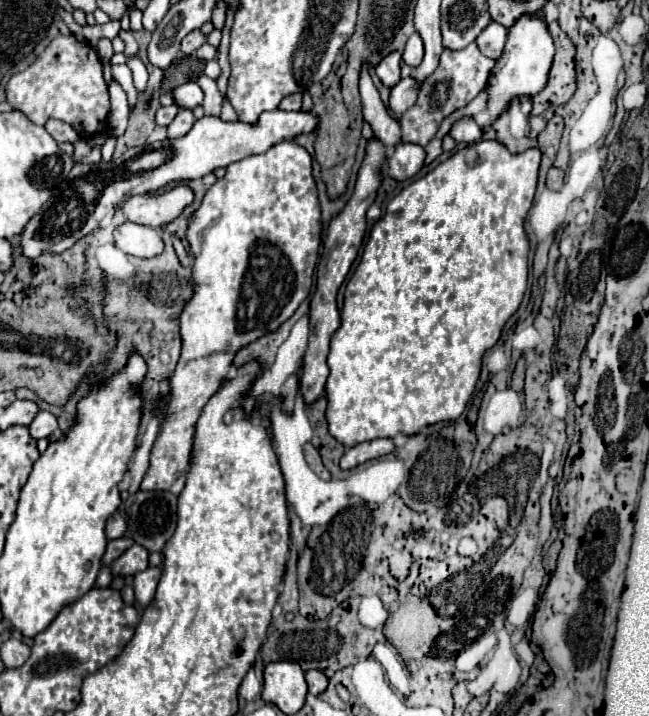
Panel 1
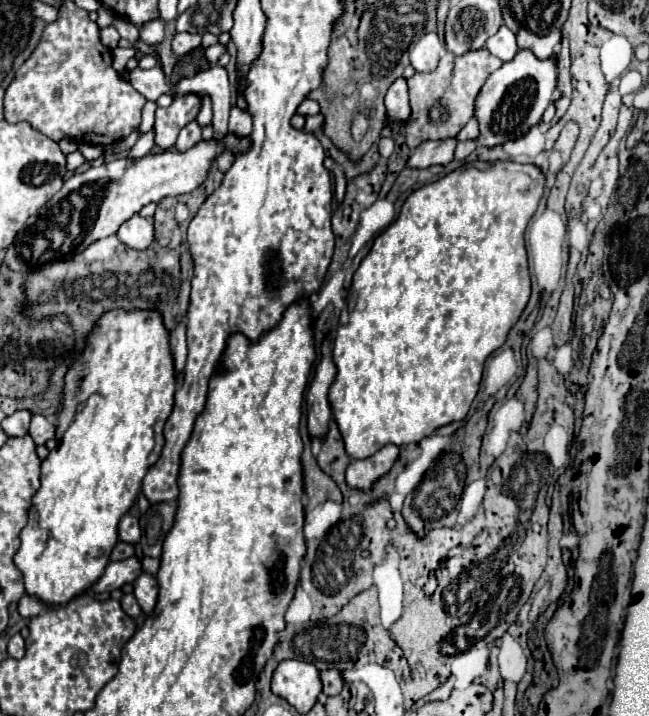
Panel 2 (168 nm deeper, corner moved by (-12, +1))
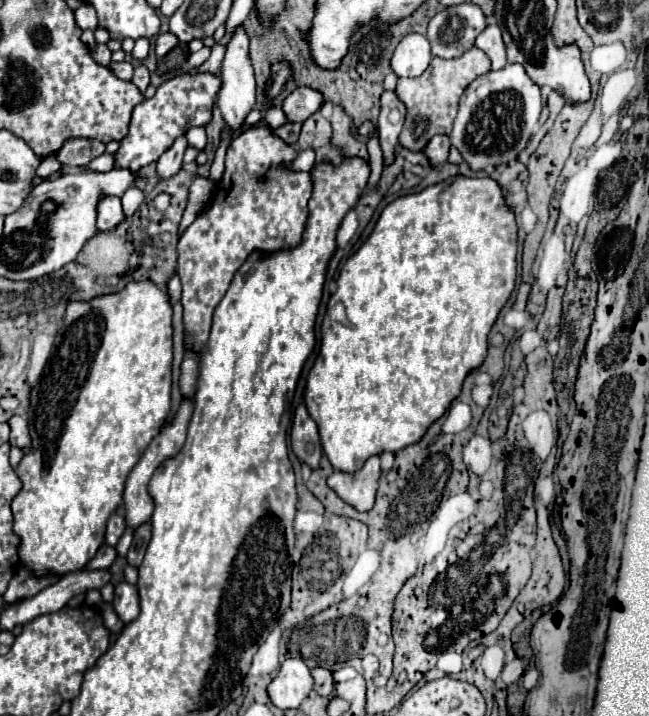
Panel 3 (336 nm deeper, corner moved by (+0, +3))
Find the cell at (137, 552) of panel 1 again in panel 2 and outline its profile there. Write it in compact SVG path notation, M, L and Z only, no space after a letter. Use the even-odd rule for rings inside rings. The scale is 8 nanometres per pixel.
M136 558L120 560L120 562L110 562L104 570L104 574L88 588L86 594L96 594L96 592L112 592L116 588L122 588L124 584L130 584L136 580L136 576L142 574L140 562Z

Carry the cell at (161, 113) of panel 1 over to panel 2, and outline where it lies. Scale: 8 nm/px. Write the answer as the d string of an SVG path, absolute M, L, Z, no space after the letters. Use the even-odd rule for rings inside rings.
M184 94L180 98L174 98L168 108L158 108L154 122L154 144L160 150L170 150L176 144L178 132L188 122L196 120L200 106L202 100L198 94Z

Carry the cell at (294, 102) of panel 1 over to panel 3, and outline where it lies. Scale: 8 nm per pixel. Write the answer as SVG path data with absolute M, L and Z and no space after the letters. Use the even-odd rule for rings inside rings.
M296 88L284 102L282 110L290 122L304 122L322 106L322 94L312 88Z

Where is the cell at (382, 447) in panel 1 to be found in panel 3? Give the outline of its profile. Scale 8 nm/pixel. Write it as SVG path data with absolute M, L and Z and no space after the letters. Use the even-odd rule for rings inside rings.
M372 456L358 472L348 474L334 470L334 474L328 478L328 486L358 512L368 512L374 506L378 478L380 478L380 458Z

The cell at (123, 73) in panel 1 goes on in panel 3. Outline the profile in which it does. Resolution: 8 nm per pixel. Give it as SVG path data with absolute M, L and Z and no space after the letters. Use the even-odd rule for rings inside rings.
M74 138L64 142L64 146L56 152L60 164L68 166L88 166L94 158L102 156L106 150L104 142L96 142L90 138Z

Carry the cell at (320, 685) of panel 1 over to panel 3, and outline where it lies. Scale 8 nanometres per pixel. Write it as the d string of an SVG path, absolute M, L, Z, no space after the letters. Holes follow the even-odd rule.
M314 668L312 670L312 678L314 678L314 690L320 694L320 696L328 696L332 692L332 674L330 670L326 668Z

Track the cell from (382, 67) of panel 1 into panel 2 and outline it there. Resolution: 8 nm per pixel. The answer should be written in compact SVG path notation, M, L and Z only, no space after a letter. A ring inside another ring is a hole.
M404 78L396 80L396 84L392 84L392 88L388 90L386 110L388 110L388 120L394 124L400 124L400 122L406 124L410 120L412 108L408 102L408 86L406 86Z

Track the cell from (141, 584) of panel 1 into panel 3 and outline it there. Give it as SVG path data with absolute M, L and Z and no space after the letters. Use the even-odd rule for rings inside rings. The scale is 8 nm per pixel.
M120 582L116 586L112 604L124 622L132 622L132 618L136 618L136 614L140 614L140 596L136 594L136 586L128 584L128 582Z

